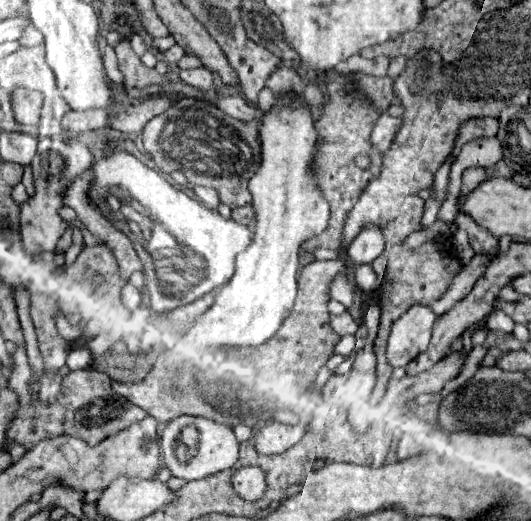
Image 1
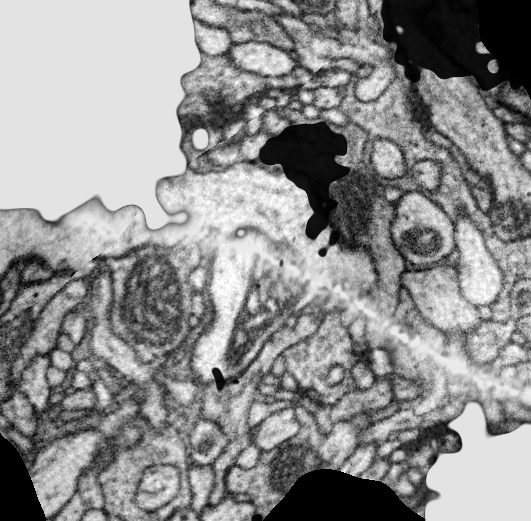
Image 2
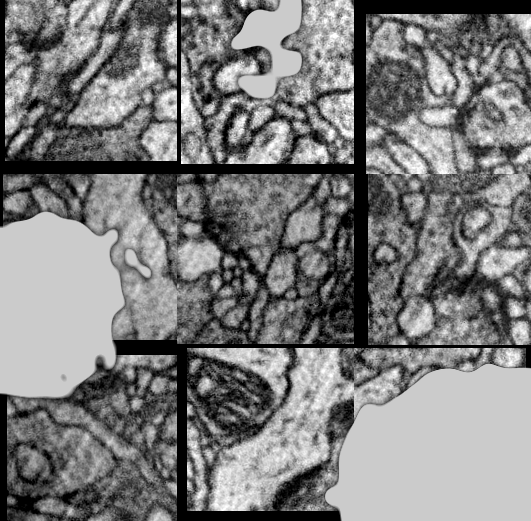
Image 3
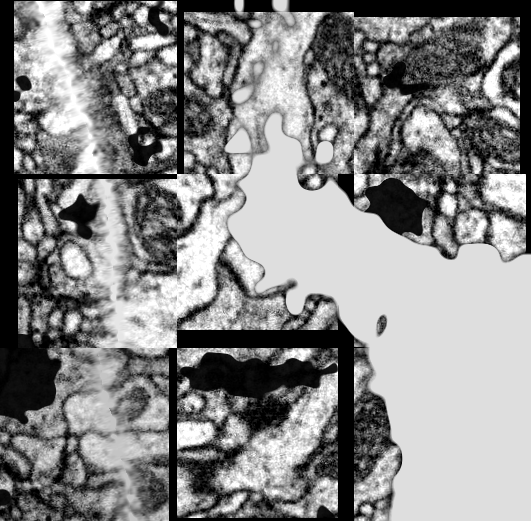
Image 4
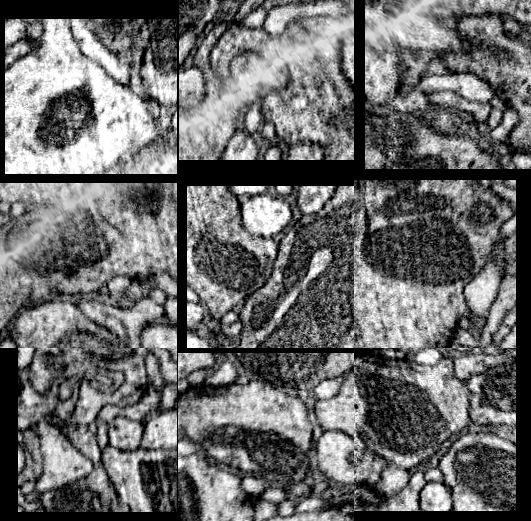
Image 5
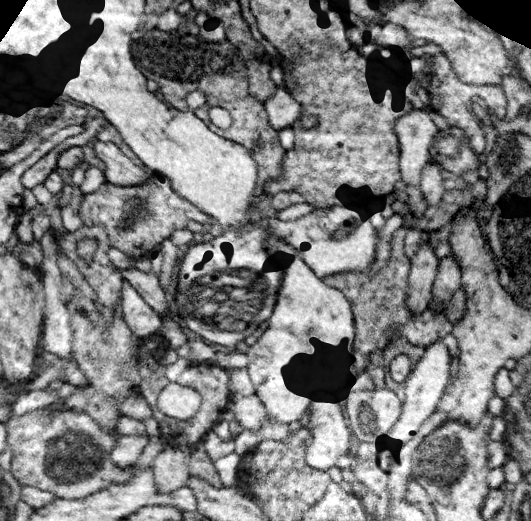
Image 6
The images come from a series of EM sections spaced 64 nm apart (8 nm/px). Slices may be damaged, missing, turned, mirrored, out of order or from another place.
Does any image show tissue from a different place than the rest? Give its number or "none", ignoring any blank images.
5

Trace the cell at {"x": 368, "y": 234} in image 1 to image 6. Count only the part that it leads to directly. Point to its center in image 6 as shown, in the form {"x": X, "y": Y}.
{"x": 284, "y": 110}

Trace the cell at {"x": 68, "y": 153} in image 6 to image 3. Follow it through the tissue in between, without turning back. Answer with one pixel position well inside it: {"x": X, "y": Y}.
{"x": 18, "y": 202}

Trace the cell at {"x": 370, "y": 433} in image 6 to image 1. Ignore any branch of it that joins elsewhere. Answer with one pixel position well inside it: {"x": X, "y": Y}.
{"x": 194, "y": 449}

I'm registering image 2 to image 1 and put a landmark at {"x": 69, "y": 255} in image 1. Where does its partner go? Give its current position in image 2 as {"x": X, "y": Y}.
{"x": 294, "y": 388}

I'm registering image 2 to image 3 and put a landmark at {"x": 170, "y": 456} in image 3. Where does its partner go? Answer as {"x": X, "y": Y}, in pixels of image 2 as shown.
{"x": 146, "y": 350}

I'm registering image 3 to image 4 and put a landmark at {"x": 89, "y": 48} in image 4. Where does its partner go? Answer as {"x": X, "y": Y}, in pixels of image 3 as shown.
{"x": 111, "y": 435}

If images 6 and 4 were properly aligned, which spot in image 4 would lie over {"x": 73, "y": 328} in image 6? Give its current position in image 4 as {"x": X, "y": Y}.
{"x": 70, "y": 133}

